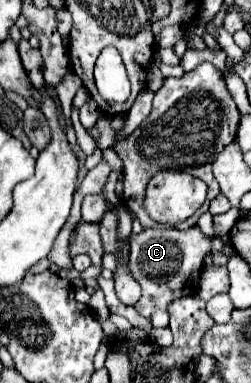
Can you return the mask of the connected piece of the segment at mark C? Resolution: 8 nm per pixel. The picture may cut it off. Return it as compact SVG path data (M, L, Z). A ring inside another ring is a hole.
M168 225L144 229L138 235L130 235L128 271L140 283L142 295L136 303L136 311L149 317L156 309L166 309L174 299L190 295L198 287L198 279L204 267L204 259L210 253L210 237L198 227L178 231Z

